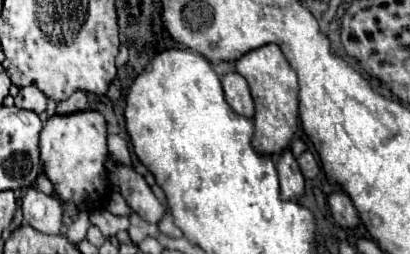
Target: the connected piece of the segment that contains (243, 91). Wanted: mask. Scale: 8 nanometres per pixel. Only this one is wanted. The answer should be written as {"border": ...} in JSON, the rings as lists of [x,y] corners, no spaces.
{"border":[[[230,71],[222,75],[222,87],[224,87],[226,101],[230,103],[230,107],[238,111],[238,115],[246,115],[248,119],[252,119],[254,103],[252,103],[252,95],[250,95],[250,87],[246,79],[240,73]]]}

